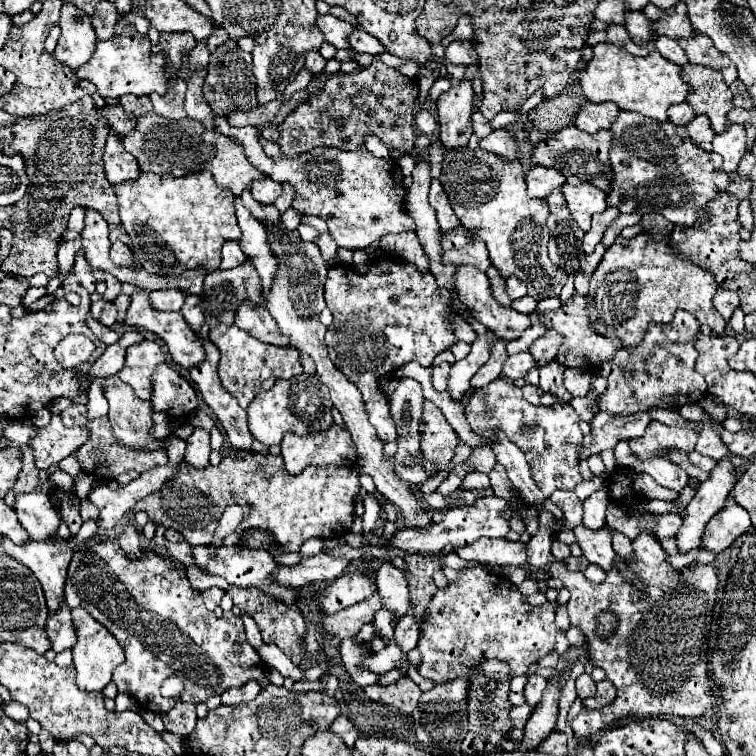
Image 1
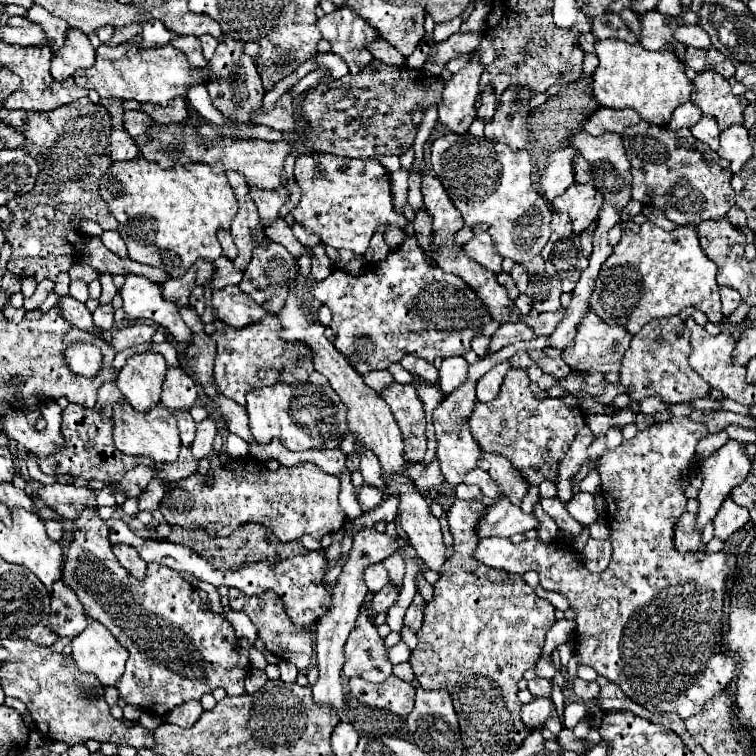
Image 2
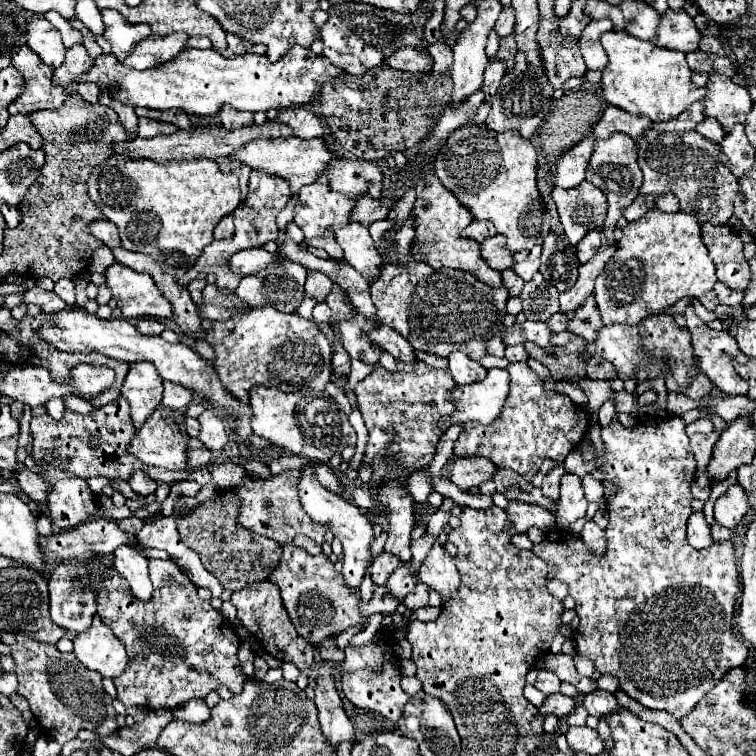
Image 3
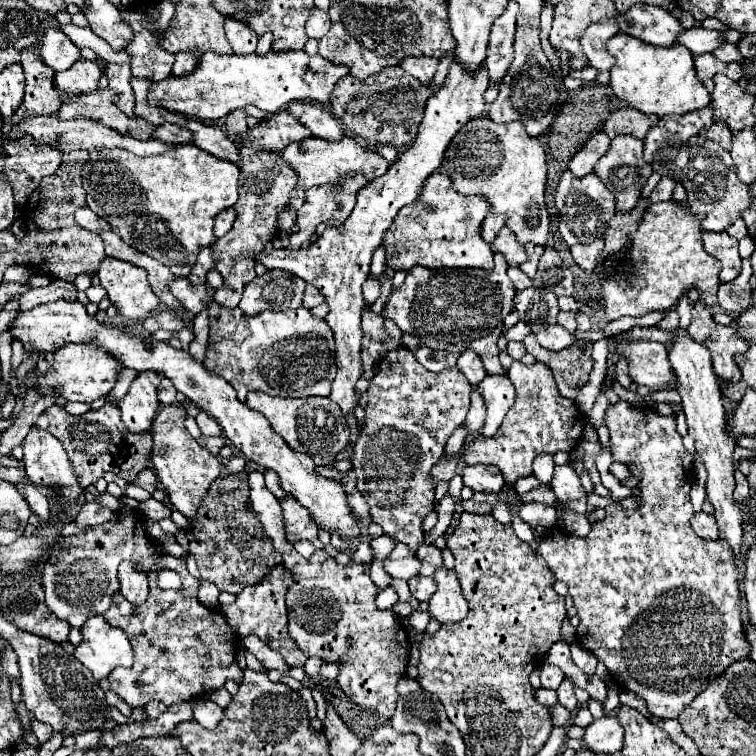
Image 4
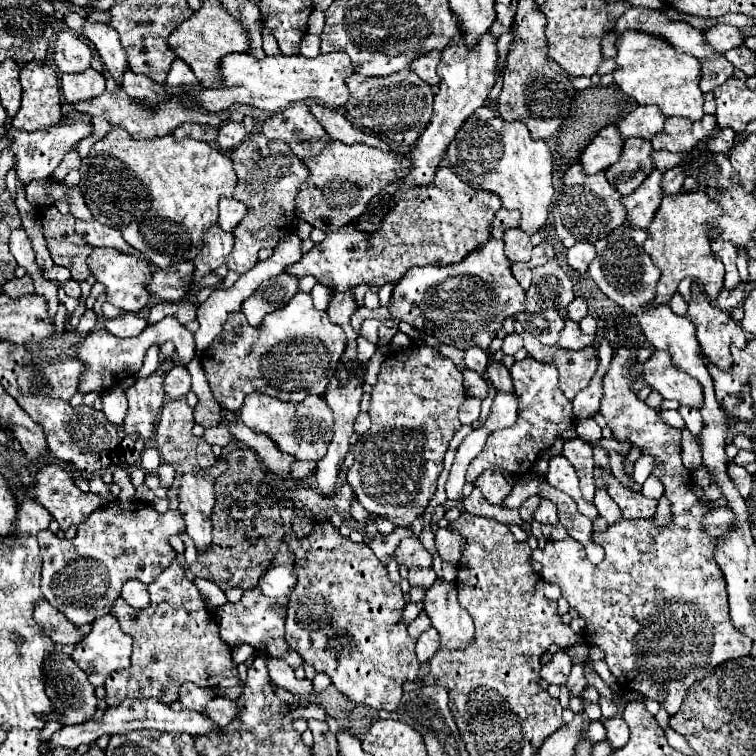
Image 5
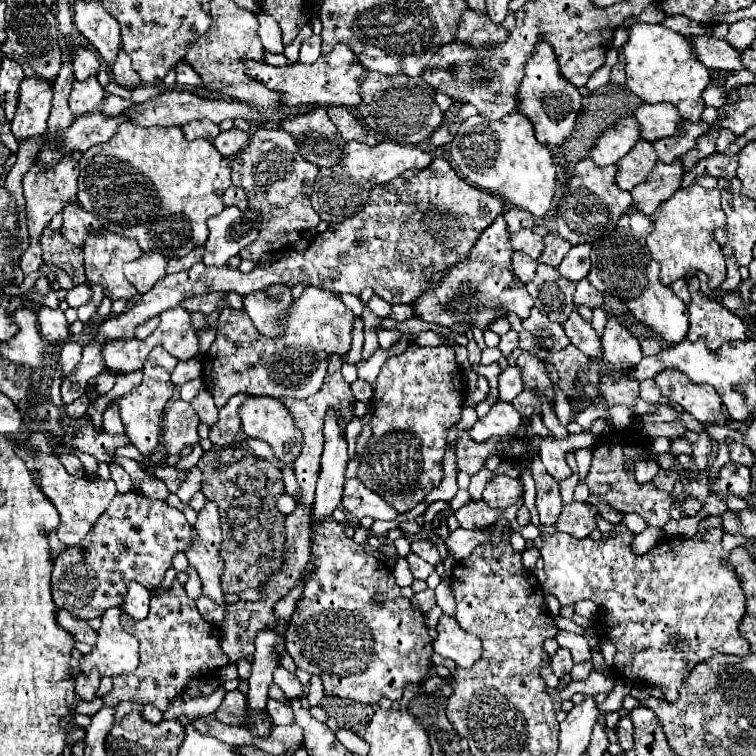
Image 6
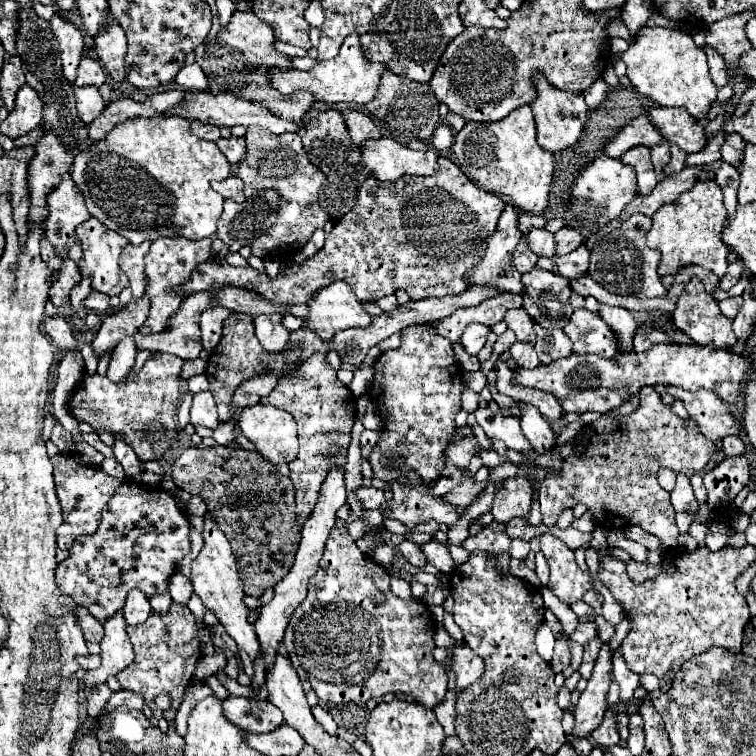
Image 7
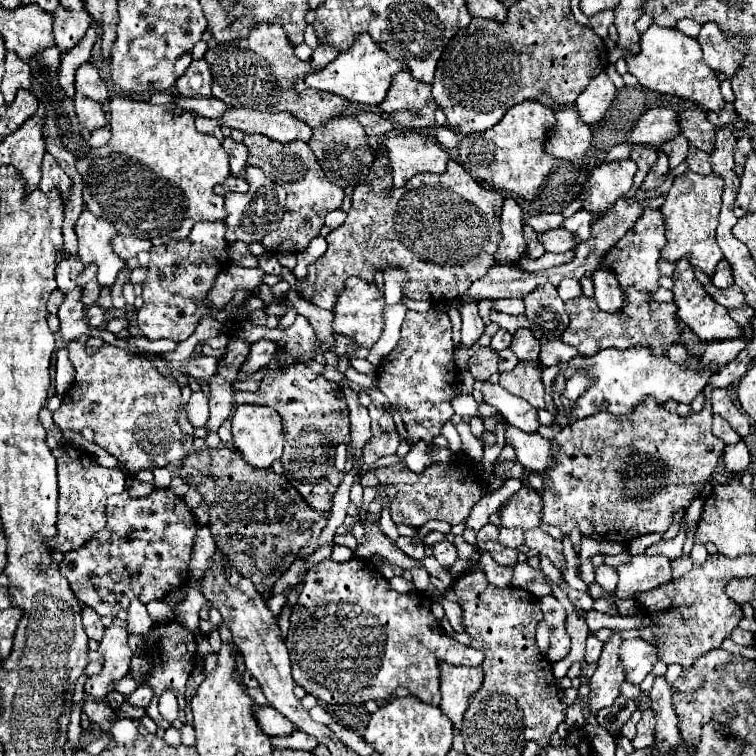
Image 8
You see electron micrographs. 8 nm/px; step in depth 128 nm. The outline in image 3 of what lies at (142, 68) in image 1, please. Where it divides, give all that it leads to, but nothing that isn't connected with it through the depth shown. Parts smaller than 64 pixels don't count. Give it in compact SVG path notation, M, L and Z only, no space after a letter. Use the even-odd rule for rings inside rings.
M292 46L278 62L270 62L266 56L244 54L236 58L224 58L216 50L188 50L178 54L164 66L150 70L136 70L122 66L114 54L102 54L96 64L80 82L98 82L100 86L116 86L116 100L128 106L144 106L152 110L184 110L200 118L214 118L222 106L232 106L246 112L282 110L290 104L306 104L324 84L342 73L324 56L310 54L308 48Z

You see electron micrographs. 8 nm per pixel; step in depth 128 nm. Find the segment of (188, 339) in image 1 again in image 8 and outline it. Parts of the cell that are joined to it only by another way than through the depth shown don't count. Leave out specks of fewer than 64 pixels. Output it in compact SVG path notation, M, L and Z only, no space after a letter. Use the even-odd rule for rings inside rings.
M88 208L82 210L76 222L78 256L84 264L94 262L98 266L98 284L112 286L116 274L122 270L124 260L114 254L110 240L116 236L116 228L106 218L96 218Z

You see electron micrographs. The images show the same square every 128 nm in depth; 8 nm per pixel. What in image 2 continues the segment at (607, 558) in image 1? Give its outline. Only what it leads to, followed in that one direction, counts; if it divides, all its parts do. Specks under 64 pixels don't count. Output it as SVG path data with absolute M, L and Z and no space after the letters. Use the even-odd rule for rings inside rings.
M554 496L554 498L540 498L542 508L548 510L548 516L552 516L552 520L558 524L560 530L568 532L568 534L580 534L582 526L566 512L564 504Z

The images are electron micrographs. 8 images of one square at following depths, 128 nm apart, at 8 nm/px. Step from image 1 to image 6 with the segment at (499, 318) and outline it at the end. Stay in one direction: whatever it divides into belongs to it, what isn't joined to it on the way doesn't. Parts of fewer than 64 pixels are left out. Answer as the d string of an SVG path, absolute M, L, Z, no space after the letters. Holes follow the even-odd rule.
M434 158L424 170L408 170L382 186L372 186L368 202L360 214L340 224L330 224L328 230L318 234L304 252L292 250L268 268L256 266L252 272L240 272L228 264L210 268L204 262L198 262L186 272L158 280L154 288L142 294L126 312L110 316L98 326L94 340L84 346L76 372L62 382L62 402L72 404L80 398L86 392L88 380L104 370L102 350L106 342L132 340L136 328L152 316L158 316L168 308L176 308L198 294L234 290L240 296L246 296L252 292L264 292L274 284L284 284L288 288L304 284L354 296L360 296L364 288L372 288L376 296L390 304L416 302L420 294L440 286L440 280L450 268L470 256L478 236L502 212L504 200L500 196L466 184L444 158ZM426 268L434 268L434 276L430 280L426 278Z

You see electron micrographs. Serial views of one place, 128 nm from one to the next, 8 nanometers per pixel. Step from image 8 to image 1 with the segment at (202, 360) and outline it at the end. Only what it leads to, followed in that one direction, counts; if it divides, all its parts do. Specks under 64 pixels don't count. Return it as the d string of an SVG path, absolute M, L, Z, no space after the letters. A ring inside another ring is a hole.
M160 364L152 378L152 406L154 412L166 412L178 418L188 416L198 406L198 398L182 374L168 364Z

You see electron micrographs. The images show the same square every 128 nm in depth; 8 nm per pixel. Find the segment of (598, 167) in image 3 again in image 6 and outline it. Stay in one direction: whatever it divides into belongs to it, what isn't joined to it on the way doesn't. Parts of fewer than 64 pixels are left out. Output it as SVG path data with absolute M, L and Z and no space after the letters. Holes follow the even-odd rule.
M640 140L628 156L624 156L620 162L618 162L618 186L626 192L634 190L638 184L646 182L650 178L650 174L654 172L654 166L656 166L656 152L652 150L652 144L646 142L646 140Z

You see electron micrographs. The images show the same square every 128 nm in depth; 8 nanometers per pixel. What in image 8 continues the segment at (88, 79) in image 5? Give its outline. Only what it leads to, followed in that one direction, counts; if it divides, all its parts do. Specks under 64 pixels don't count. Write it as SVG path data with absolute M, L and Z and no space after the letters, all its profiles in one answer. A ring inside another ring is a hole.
M82 94L74 96L74 106L76 106L76 116L82 126L88 130L96 130L106 126L106 114L98 102L88 102L88 98L82 98Z

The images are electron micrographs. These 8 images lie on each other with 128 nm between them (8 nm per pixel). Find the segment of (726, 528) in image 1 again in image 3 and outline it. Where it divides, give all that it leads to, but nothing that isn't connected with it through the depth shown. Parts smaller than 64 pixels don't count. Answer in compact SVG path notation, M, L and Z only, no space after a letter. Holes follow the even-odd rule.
M738 482L728 486L728 490L714 504L714 518L726 528L734 528L746 512L748 496L744 494L744 488Z

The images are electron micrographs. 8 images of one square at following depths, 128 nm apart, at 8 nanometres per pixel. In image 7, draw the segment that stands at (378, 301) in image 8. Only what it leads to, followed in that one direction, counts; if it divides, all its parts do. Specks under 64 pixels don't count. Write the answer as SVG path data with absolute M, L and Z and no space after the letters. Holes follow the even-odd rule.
M340 280L316 294L312 302L308 302L310 318L306 322L308 328L316 330L320 338L332 340L338 330L368 326L372 322L372 314L364 310L364 302L356 298L352 286Z

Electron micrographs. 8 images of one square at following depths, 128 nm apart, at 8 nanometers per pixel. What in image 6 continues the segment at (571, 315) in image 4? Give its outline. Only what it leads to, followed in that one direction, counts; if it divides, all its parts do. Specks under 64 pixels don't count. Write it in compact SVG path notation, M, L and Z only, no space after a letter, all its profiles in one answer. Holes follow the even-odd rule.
M584 278L576 284L576 292L574 292L574 302L576 304L586 304L590 308L598 308L604 304L604 296L594 288L590 286L590 282Z

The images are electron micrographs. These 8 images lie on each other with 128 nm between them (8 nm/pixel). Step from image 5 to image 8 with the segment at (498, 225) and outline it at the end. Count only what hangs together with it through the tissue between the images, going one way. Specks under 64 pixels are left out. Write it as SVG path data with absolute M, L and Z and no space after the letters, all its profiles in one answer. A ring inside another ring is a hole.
M536 214L532 218L528 218L528 226L532 226L536 232L546 232L552 228L560 228L564 222L562 214Z

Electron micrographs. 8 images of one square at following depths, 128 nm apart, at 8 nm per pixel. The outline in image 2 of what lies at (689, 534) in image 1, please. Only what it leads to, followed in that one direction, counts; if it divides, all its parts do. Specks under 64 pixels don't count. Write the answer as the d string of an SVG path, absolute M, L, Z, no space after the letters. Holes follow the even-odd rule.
M728 440L722 448L718 448L712 456L708 456L702 462L700 470L702 470L702 476L704 476L704 484L702 484L700 492L698 492L700 508L698 508L698 518L696 518L696 526L700 526L700 530L706 526L706 522L710 522L716 516L718 508L728 498L732 488L738 486L740 482L744 482L744 478L750 472L750 466L752 466L752 460L750 460L750 456L746 452L746 444L740 442L740 440Z

